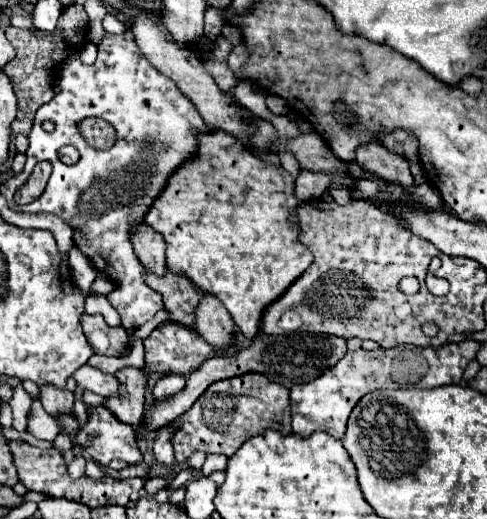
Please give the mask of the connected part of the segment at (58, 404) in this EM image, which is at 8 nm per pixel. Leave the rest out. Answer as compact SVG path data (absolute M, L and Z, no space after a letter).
M53 386L41 388L41 404L45 412L51 414L53 418L57 418L57 415L62 413L74 413L74 400L74 393L69 390L59 390Z

